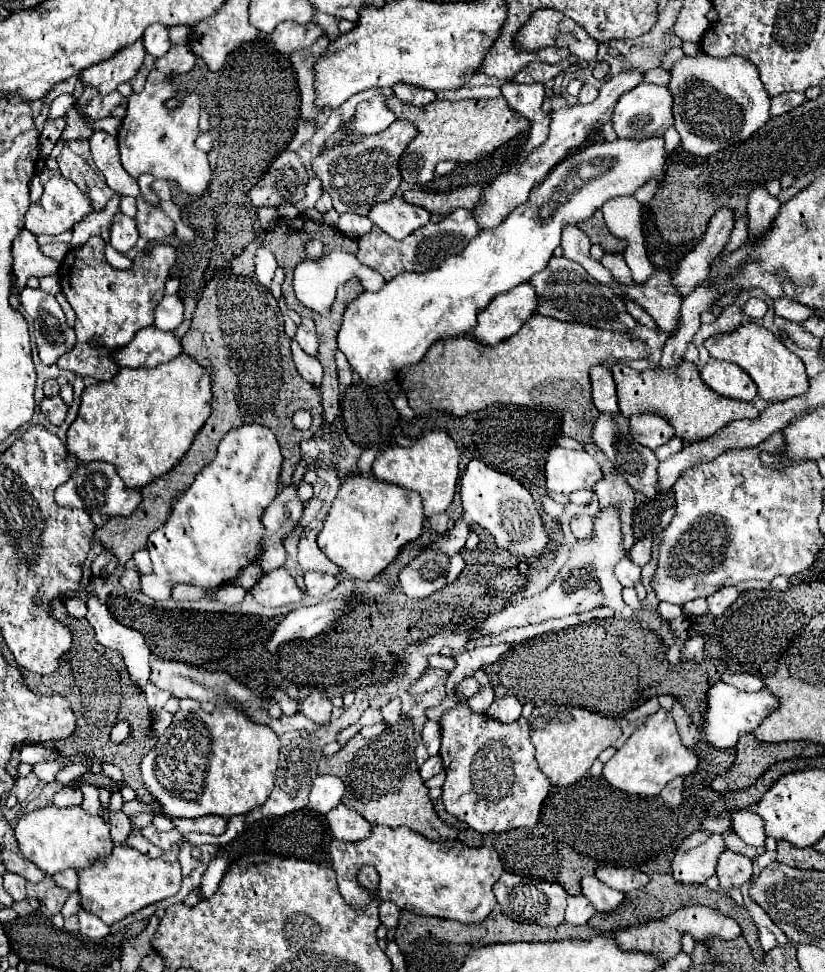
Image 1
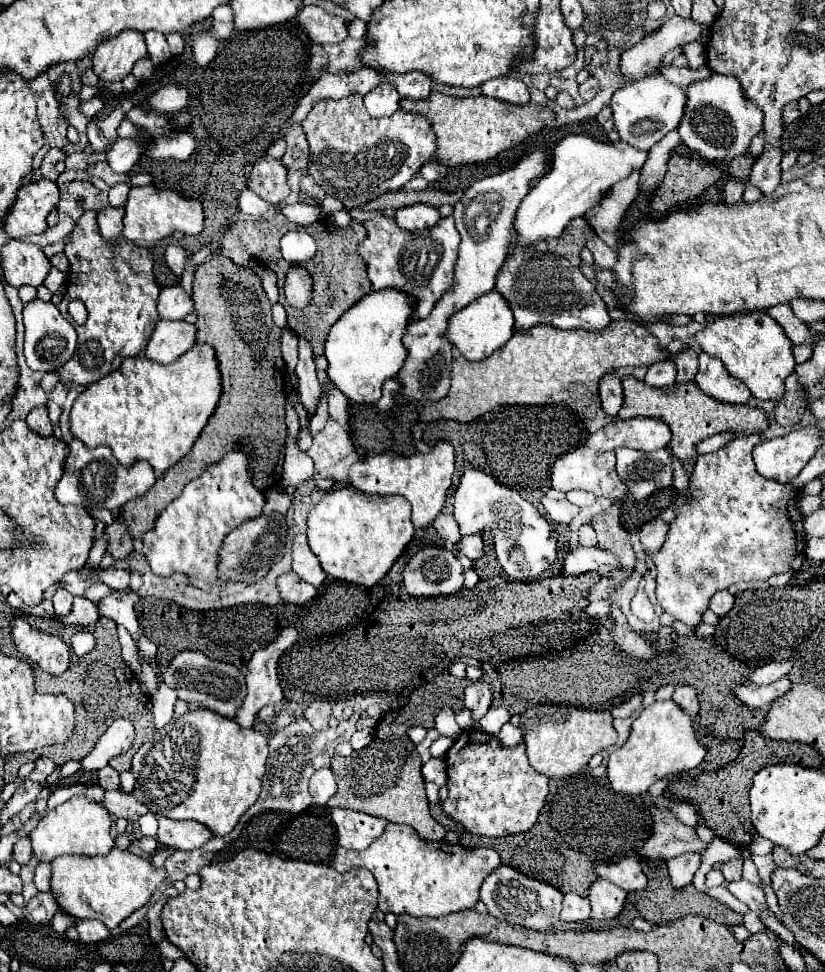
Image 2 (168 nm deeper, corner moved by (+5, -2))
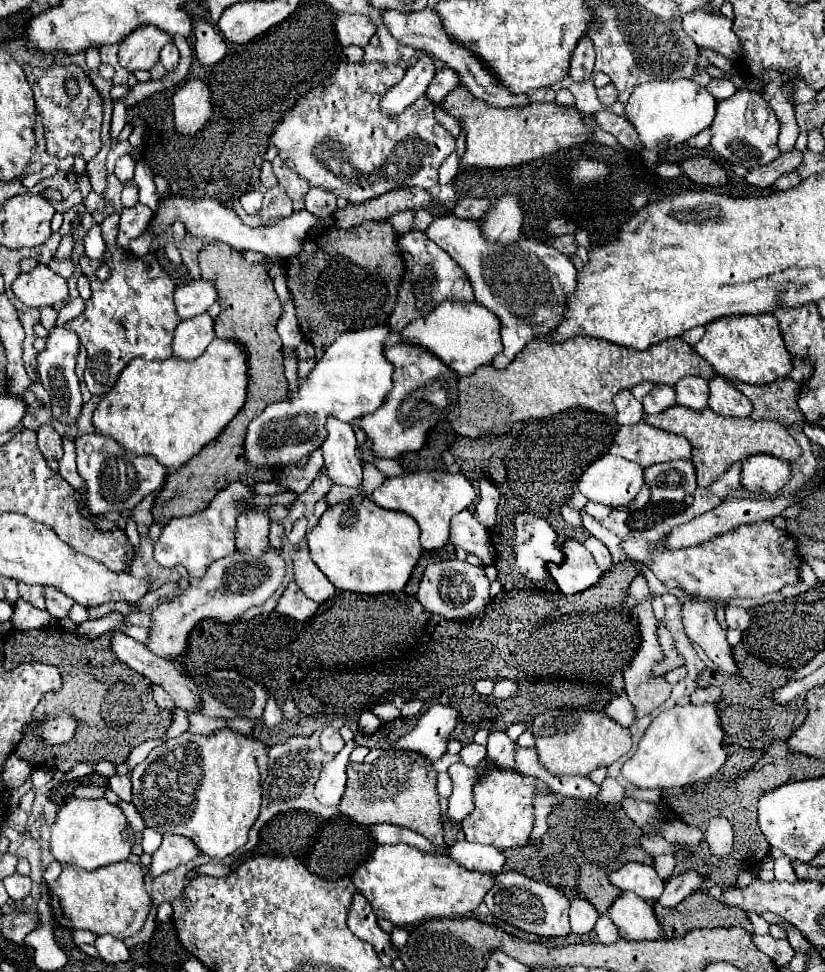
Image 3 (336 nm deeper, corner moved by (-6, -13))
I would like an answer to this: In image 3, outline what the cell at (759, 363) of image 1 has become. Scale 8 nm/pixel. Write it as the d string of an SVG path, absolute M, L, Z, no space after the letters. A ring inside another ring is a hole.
M774 315L722 317L720 321L706 325L706 335L694 345L694 349L714 367L714 371L748 385L768 385L772 381L786 379L792 371L792 355L786 349L780 325Z

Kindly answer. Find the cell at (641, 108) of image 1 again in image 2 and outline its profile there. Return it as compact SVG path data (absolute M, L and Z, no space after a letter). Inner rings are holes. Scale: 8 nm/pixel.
M651 74L649 78L641 78L637 82L621 86L611 98L611 110L621 140L637 150L647 152L667 132L679 126L685 114L685 90L681 86L673 86L671 82L667 82L665 78L661 78L661 74Z

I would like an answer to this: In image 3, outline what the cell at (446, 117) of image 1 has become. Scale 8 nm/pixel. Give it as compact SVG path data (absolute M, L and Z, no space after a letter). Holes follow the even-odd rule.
M456 87L446 95L440 107L464 125L466 151L460 167L502 169L578 145L590 137L588 127L582 123L582 113L576 107L558 103L530 103L520 109L498 109L472 97L466 87Z

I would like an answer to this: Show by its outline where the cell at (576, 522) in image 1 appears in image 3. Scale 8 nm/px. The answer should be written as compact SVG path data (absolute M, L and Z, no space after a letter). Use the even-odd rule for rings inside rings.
M590 537L590 539L584 541L584 545L586 545L586 549L592 553L592 557L596 559L596 565L598 565L602 571L608 571L608 567L612 567L610 551L608 551L608 549L598 541L598 539Z

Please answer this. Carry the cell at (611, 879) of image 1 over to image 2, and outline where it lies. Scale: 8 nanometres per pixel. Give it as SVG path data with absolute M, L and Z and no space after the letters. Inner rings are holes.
M623 858L615 864L599 864L595 866L595 872L599 878L607 878L627 892L643 890L647 886L647 876L643 874L637 858Z

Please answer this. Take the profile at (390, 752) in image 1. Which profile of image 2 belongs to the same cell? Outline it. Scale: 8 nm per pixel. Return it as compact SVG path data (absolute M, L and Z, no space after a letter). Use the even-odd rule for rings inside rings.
M389 712L377 722L373 740L353 752L351 756L333 756L331 770L337 778L337 794L327 802L329 808L349 808L365 814L385 818L389 822L409 824L423 840L435 842L445 836L445 828L439 826L429 814L429 802L425 798L425 782L421 774L421 758L415 744L409 740L409 718L401 712Z

